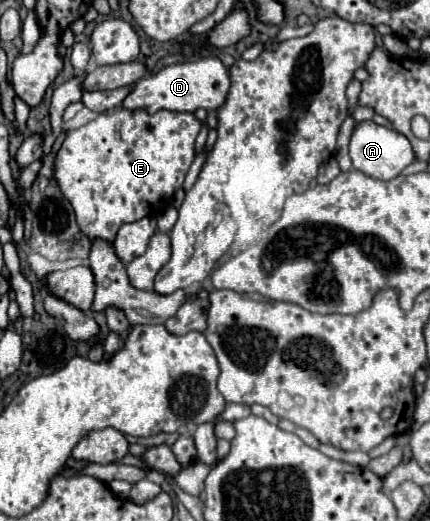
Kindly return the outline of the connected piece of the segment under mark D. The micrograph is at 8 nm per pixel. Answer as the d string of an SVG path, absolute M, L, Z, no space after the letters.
M204 56L192 62L180 62L162 68L154 76L148 74L134 84L134 90L126 96L124 108L146 108L148 112L158 110L172 110L172 112L196 112L198 108L204 110L218 110L228 96L228 86L232 80L228 78L228 68L216 56Z

